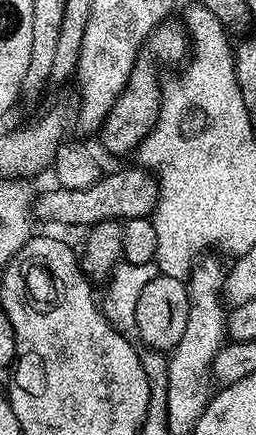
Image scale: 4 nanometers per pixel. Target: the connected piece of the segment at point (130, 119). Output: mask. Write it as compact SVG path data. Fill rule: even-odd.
M167 20L150 33L150 39L147 40L142 53L139 54L136 64L132 68L132 76L128 80L124 92L120 92L112 112L108 112L102 125L100 139L102 138L108 153L133 155L139 144L150 133L154 121L158 119L158 108L162 105L163 88L163 83L158 82L158 65L161 62L180 61L179 63L181 63L188 54L187 31L179 23L178 26L174 20Z

